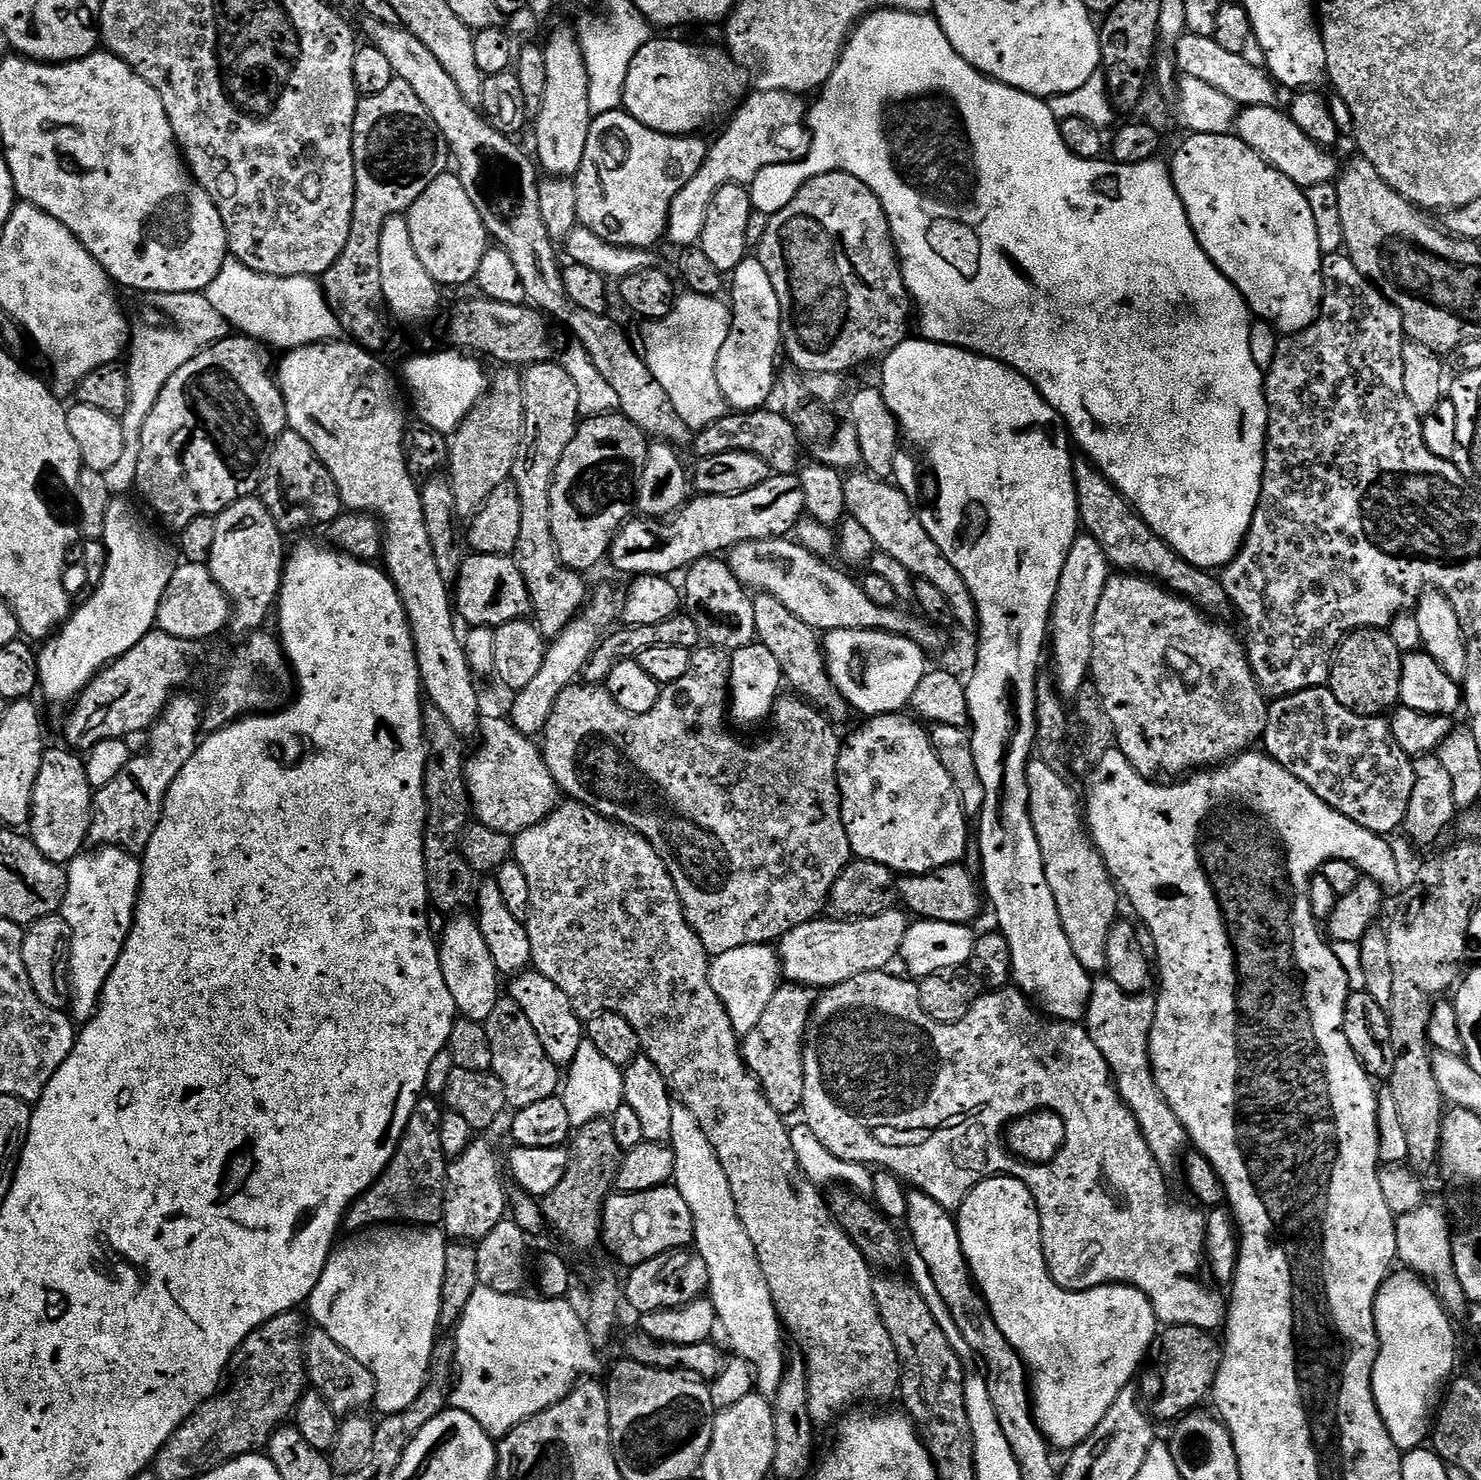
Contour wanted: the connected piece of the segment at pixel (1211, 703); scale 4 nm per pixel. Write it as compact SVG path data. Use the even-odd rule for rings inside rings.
M1112 574L1109 575L1106 582L1106 590L1102 590L1102 602L1098 602L1098 614L1094 614L1094 654L1092 655L1092 670L1090 680L1096 684L1098 692L1102 698L1102 706L1105 707L1105 713L1108 715L1110 722L1113 724L1113 734L1115 736L1115 747L1120 749L1120 753L1134 766L1134 770L1138 770L1138 774L1149 778L1180 778L1185 774L1191 774L1197 770L1207 770L1217 766L1223 766L1236 759L1242 752L1249 751L1253 747L1252 744L1261 739L1266 730L1266 718L1268 717L1269 701L1266 699L1263 692L1260 691L1260 683L1256 680L1256 675L1252 673L1252 667L1248 661L1248 654L1243 643L1236 641L1236 636L1228 628L1223 628L1223 623L1213 622L1205 613L1201 612L1195 604L1185 600L1183 596L1175 596L1174 593L1168 591L1167 588L1156 583L1155 580L1150 580L1146 576L1139 574Z

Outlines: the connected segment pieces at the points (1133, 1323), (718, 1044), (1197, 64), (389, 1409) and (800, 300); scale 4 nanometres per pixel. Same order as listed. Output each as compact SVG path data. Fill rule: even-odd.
M990 1176L987 1180L983 1180L981 1184L975 1184L970 1190L970 1194L962 1202L960 1209L955 1213L954 1219L958 1226L964 1257L968 1263L968 1271L971 1272L972 1279L980 1295L984 1298L987 1310L994 1318L998 1330L1002 1330L1006 1342L1010 1342L1010 1346L1014 1346L1016 1353L1024 1360L1024 1367L1028 1369L1032 1413L1036 1416L1036 1424L1053 1449L1071 1450L1077 1448L1083 1440L1090 1438L1090 1434L1094 1434L1098 1422L1102 1422L1102 1418L1106 1418L1106 1410L1110 1410L1110 1406L1114 1406L1114 1398L1118 1398L1118 1394L1122 1394L1122 1390L1129 1387L1137 1379L1142 1365L1149 1359L1150 1353L1158 1340L1158 1321L1151 1302L1146 1298L1146 1294L1142 1294L1137 1288L1130 1287L1129 1284L1104 1284L1100 1288L1092 1288L1088 1292L1071 1292L1062 1286L1058 1286L1046 1266L1046 1258L1042 1250L1042 1238L1040 1237L1042 1225L1034 1198L1028 1187L1012 1176Z
M564 802L557 807L556 811L552 815L547 816L545 820L540 824L522 830L514 838L514 859L518 866L522 866L522 871L526 873L526 882L530 882L530 907L528 908L528 919L526 921L526 927L530 934L530 950L532 951L532 968L535 971L542 973L546 978L550 978L550 982L554 982L554 986L558 986L558 990L562 990L562 994L566 994L566 998L570 998L570 1006L575 1010L577 1016L581 1018L587 1018L589 1016L597 1016L600 1012L613 1012L618 1014L622 1018L626 1018L626 1022L630 1022L630 1026L634 1026L634 1034L638 1034L638 1042L642 1049L643 1055L647 1056L650 1062L654 1062L654 1066L658 1066L658 1070L662 1074L662 1078L666 1078L668 1083L668 1090L672 1093L673 1097L679 1103L686 1106L686 1110L690 1110L690 1114L694 1114L694 1118L698 1118L698 1126L702 1130L702 1134L706 1134L706 1138L710 1138L710 1146L714 1146L714 1154L718 1154L718 1162L722 1162L722 1170L726 1170L726 1179L730 1181L730 1194L734 1194L734 1206L738 1210L738 1218L742 1222L742 1226L746 1226L746 1234L750 1234L750 1242L754 1242L756 1247L756 1253L758 1254L758 1262L762 1266L762 1274L766 1278L766 1282L770 1286L770 1294L772 1295L772 1301L776 1307L776 1313L780 1315L781 1325L797 1340L798 1343L804 1347L804 1353L802 1353L802 1359L805 1364L808 1365L808 1409L810 1410L810 1418L813 1425L821 1426L820 1424L828 1424L832 1419L835 1421L837 1418L845 1415L844 1408L847 1410L855 1409L857 1406L864 1406L867 1400L888 1400L891 1396L897 1395L900 1387L900 1361L896 1359L896 1347L894 1342L890 1338L890 1334L886 1330L886 1326L882 1322L882 1318L878 1314L878 1306L874 1302L874 1290L872 1289L872 1282L874 1279L873 1269L870 1267L870 1261L868 1261L863 1254L858 1250L858 1246L855 1242L845 1234L844 1229L840 1227L835 1216L832 1214L832 1210L827 1199L824 1200L820 1197L821 1189L817 1185L813 1184L810 1180L805 1180L804 1173L800 1171L800 1164L796 1160L794 1154L794 1146L792 1145L792 1133L789 1125L782 1119L779 1112L774 1110L774 1106L770 1106L770 1102L766 1098L764 1089L760 1087L760 1083L757 1082L755 1076L749 1072L748 1067L744 1064L744 1058L742 1055L742 1044L738 1039L734 1026L730 1022L730 1018L726 1014L726 1010L722 1006L722 1002L714 990L710 986L710 978L708 977L708 965L710 963L710 954L702 946L702 942L698 938L698 934L692 927L688 925L688 920L684 917L684 907L680 901L680 895L678 890L674 886L674 882L670 878L670 874L666 870L666 866L662 862L662 858L654 850L654 846L650 846L650 842L646 838L642 838L637 832L632 831L631 828L626 828L622 824L616 823L614 820L607 820L605 816L600 816L593 808L587 808L584 804L578 804L575 802Z
M1185 31L1184 35L1175 40L1174 48L1176 67L1183 75L1199 78L1206 82L1206 86L1214 86L1214 90L1220 90L1238 106L1270 108L1277 103L1278 88L1268 72L1263 67L1251 65L1244 55L1230 54L1222 46L1218 46L1218 42L1214 42L1212 37Z
M373 1226L348 1239L352 1240L341 1243L329 1256L306 1308L312 1311L317 1329L324 1329L334 1342L369 1368L376 1383L374 1408L384 1416L393 1416L422 1394L428 1377L440 1328L440 1295L450 1240L436 1226Z
M827 172L806 182L790 206L770 217L766 234L758 246L758 257L770 274L781 302L783 351L788 351L801 373L848 374L851 368L875 356L887 356L909 335L910 297L900 271L896 246L892 243L888 215L882 210L882 202L874 190L870 190L866 182L858 182L854 174Z

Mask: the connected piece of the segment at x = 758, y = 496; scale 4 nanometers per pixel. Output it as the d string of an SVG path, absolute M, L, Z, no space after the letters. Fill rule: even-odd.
M799 475L768 477L762 486L733 496L701 496L689 499L676 513L664 519L632 518L616 533L608 548L607 559L628 578L666 576L691 568L694 562L708 556L727 553L747 540L784 538L800 523L804 511L804 495Z

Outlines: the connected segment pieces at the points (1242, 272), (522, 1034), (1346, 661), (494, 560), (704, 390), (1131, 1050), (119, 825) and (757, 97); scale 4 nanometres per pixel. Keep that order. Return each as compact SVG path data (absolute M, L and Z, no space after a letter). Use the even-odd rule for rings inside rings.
M1194 132L1185 137L1170 159L1170 171L1202 250L1244 295L1253 317L1271 324L1280 334L1306 330L1320 315L1320 305L1324 303L1325 253L1320 252L1320 228L1311 202L1304 197L1305 189L1290 182L1235 134Z
M511 998L499 1000L484 1029L490 1038L492 1072L506 1090L509 1109L519 1110L533 1102L542 1102L542 1098L557 1095L562 1084L561 1069L546 1054L538 1034L534 1034L534 1026L530 1026L530 1018L522 1014L522 1006L518 1006L518 1002Z
M1363 628L1350 632L1340 641L1340 647L1334 653L1334 659L1328 673L1327 687L1332 689L1334 698L1359 716L1384 716L1391 713L1400 704L1400 687L1402 686L1402 662L1404 656L1394 646L1394 638L1382 628Z
M481 552L465 555L454 582L454 612L461 621L465 620L468 628L493 630L511 620L531 617L530 590L526 590L526 578L522 578L522 570L518 570L515 559Z
M688 290L677 295L674 310L665 320L649 323L648 352L646 359L650 374L658 378L658 386L670 394L678 418L686 426L699 430L718 422L718 418L729 415L730 407L718 388L715 377L715 363L718 352L730 334L732 309L723 299L715 296L700 296Z
M1100 978L1095 981L1092 985L1092 997L1088 1000L1088 1014L1086 1017L1086 1027L1088 1029L1088 1033L1090 1034L1090 1038L1094 1042L1094 1046L1098 1046L1098 1050L1102 1052L1102 1058L1106 1058L1106 1062L1108 1063L1108 1070L1112 1074L1112 1079L1116 1085L1116 1091L1120 1093L1121 1098L1124 1100L1124 1104L1132 1113L1134 1114L1134 1118L1138 1122L1138 1126L1142 1130L1142 1134L1146 1138L1146 1146L1150 1146L1150 1154L1156 1159L1158 1166L1161 1171L1165 1174L1171 1174L1172 1171L1179 1169L1182 1164L1182 1157L1189 1147L1190 1141L1188 1139L1188 1135L1186 1134L1186 1130L1182 1126L1182 1122L1178 1122L1178 1114L1174 1114L1174 1110L1170 1110L1170 1106L1166 1102L1166 1098L1162 1098L1162 1090L1158 1090L1158 1082L1154 1078L1154 1074L1152 1073L1152 1063L1150 1062L1150 1050L1148 1047L1150 1046L1150 1030L1154 1026L1154 1014L1156 1013L1156 996L1152 994L1141 994L1139 996L1131 996L1130 994L1126 994L1122 990L1118 990L1118 986L1114 986L1114 982L1107 978Z
M173 695L168 701L168 707L160 715L159 720L150 729L148 748L140 755L133 755L130 762L122 770L122 774L112 779L108 785L95 789L92 797L92 825L88 831L88 839L93 845L107 846L110 848L122 848L125 852L143 854L148 848L150 838L154 838L154 830L158 822L164 817L164 803L168 797L170 786L174 778L190 762L190 758L196 753L196 749L202 743L202 704L192 696Z
M753 91L735 109L734 115L727 121L728 129L716 141L711 141L704 165L698 170L698 174L694 174L694 178L690 178L690 182L686 182L682 190L678 190L678 198L674 198L674 202L670 204L667 243L677 244L677 249L680 250L699 245L710 202L714 202L714 194L718 194L722 186L750 186L754 178L758 178L758 174L766 170L766 166L792 163L792 139L805 135L806 132L804 100L803 95L794 92Z

